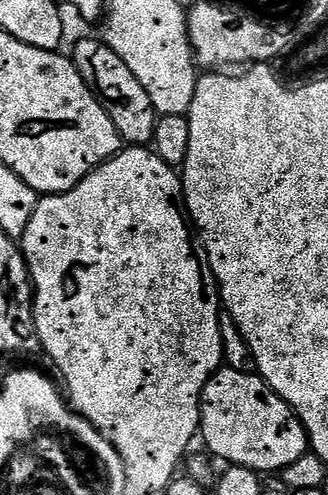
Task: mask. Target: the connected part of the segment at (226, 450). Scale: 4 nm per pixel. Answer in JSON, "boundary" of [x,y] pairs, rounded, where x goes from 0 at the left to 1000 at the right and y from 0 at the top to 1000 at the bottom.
{"boundary":[[[692,741],[659,747],[659,756],[628,774],[622,796],[610,808],[610,871],[634,907],[659,923],[695,931],[698,941],[735,939],[796,960],[851,958],[860,947],[899,935],[942,913],[939,873],[909,838],[845,794],[780,754],[741,754]]]}

